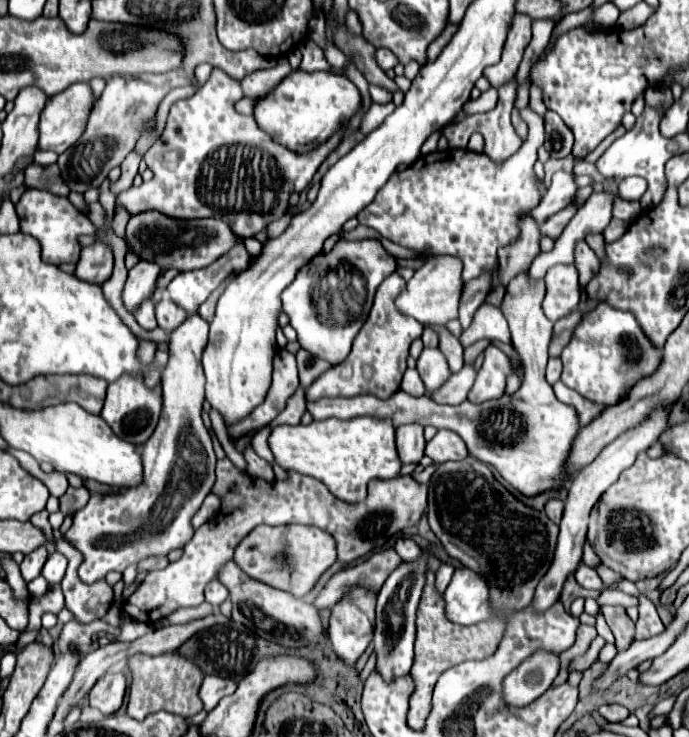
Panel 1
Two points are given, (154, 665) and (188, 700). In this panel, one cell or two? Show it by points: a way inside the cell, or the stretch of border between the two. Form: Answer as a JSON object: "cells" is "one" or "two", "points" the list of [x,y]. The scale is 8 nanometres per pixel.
{"cells":"one","points":[[174,680]]}

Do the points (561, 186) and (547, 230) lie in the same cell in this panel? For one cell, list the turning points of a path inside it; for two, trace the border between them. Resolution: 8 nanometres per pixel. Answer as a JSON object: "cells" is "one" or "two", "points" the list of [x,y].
{"cells":"two","points":[[539,227],[545,224],[545,221],[550,216],[562,211],[569,205],[570,200],[576,195]]}

